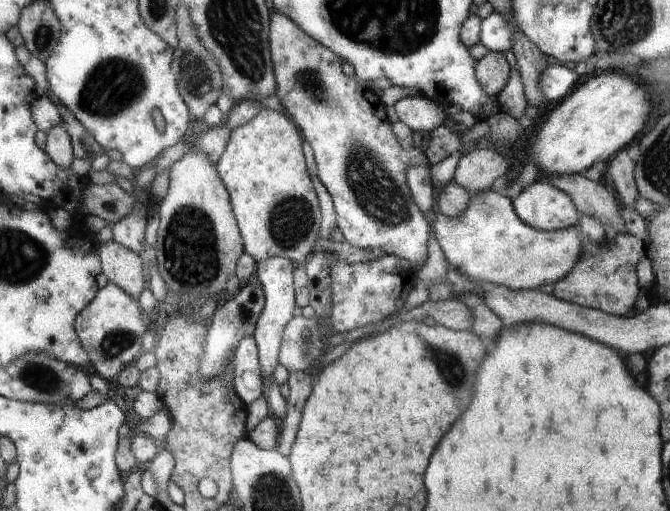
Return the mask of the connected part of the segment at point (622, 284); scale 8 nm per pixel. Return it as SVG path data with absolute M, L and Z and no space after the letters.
M616 233L613 241L593 243L583 239L572 269L553 284L553 296L579 306L603 310L610 315L624 317L634 308L635 298L641 290L636 275L636 264L644 256L643 241L629 233Z

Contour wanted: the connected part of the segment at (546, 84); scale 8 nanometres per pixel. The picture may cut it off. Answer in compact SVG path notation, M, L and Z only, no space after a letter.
M565 65L546 66L540 74L540 91L549 102L559 102L565 98L577 84L579 77Z

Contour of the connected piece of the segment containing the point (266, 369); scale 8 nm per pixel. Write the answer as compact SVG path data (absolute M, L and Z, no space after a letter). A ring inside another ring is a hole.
M275 257L258 264L257 276L265 292L266 306L257 324L255 332L255 342L259 350L259 360L261 360L261 370L263 377L269 382L273 377L275 368L280 364L280 349L284 341L284 333L295 319L295 268L287 258Z

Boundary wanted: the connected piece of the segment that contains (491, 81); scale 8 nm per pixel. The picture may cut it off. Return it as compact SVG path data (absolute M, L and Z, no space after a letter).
M488 51L479 58L475 66L475 77L488 95L496 96L510 77L510 69L503 53Z

